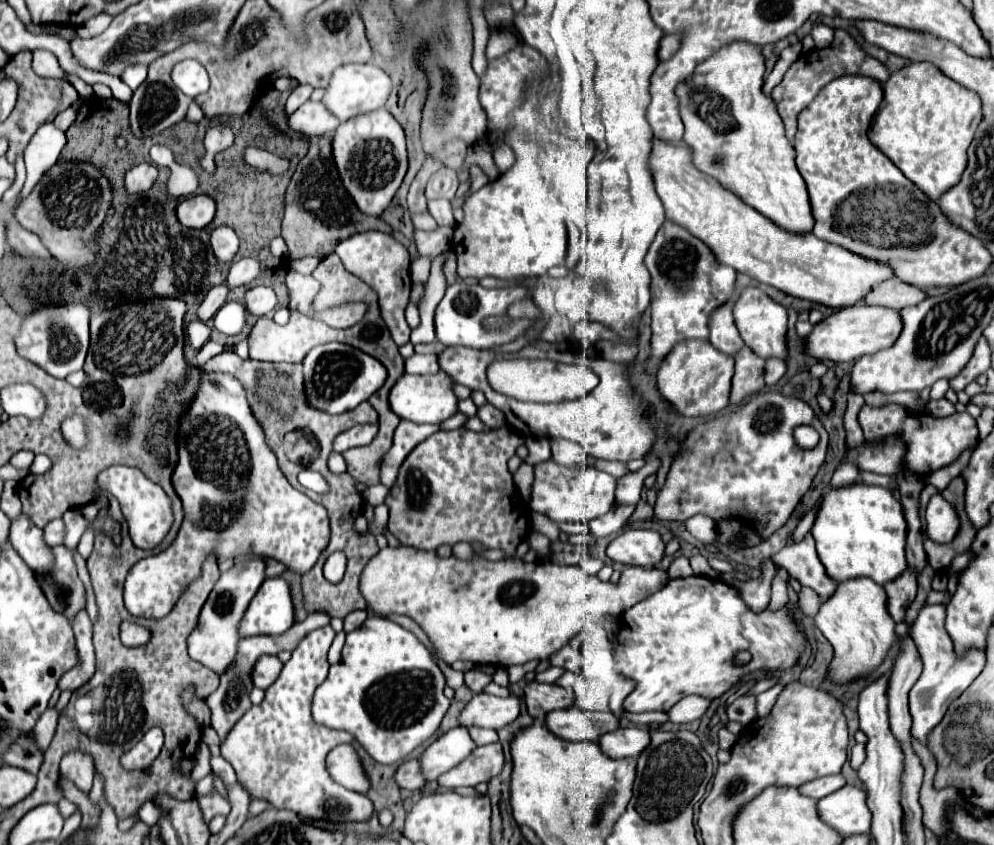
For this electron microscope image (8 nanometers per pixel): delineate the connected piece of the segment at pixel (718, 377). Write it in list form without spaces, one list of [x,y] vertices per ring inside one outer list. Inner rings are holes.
[[[683,340],[671,348],[661,360],[657,372],[657,386],[683,416],[709,416],[721,412],[729,404],[729,390],[733,378],[733,358],[711,346],[707,340]]]

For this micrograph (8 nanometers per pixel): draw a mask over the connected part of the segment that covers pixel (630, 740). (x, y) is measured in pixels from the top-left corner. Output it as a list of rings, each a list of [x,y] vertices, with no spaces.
[[[617,728],[609,734],[603,734],[597,742],[601,752],[609,758],[637,756],[649,744],[649,732],[641,728]]]

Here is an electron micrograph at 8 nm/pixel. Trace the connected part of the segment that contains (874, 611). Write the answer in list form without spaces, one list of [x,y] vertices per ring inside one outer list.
[[[851,578],[849,582],[841,582],[833,596],[819,606],[815,624],[835,648],[829,678],[839,684],[847,684],[857,676],[873,672],[897,640],[895,622],[887,612],[887,594],[883,586],[869,582],[869,578]]]

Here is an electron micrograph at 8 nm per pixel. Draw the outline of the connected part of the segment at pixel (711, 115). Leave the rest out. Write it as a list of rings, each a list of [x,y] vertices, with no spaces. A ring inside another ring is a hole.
[[[729,42],[729,46],[719,48],[713,56],[703,60],[695,72],[675,88],[675,96],[679,98],[679,114],[685,124],[683,140],[693,152],[693,164],[697,170],[717,178],[725,190],[739,196],[747,206],[755,208],[781,230],[807,234],[813,230],[815,220],[811,214],[805,180],[795,166],[795,148],[785,138],[777,106],[771,96],[763,94],[763,76],[765,56],[761,54],[761,46],[751,42]]]

